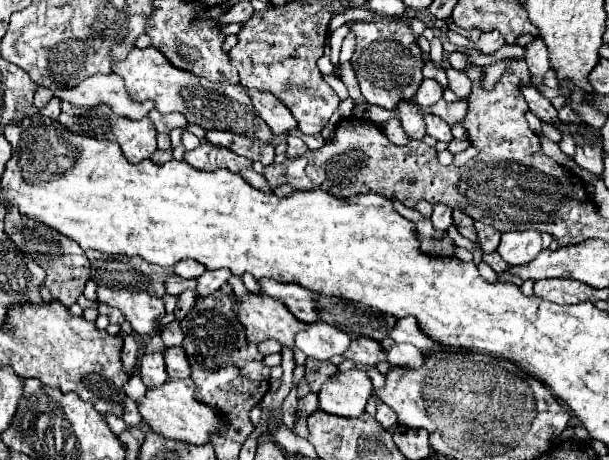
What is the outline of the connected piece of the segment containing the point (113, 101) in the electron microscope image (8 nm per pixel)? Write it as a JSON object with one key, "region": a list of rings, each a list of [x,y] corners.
{"region":[[[116,74],[88,76],[76,88],[60,88],[54,92],[54,96],[80,108],[108,104],[114,110],[114,114],[130,118],[130,120],[140,120],[150,112],[150,108],[154,108],[150,106],[150,102],[138,104],[130,100],[122,78],[118,78]]]}

